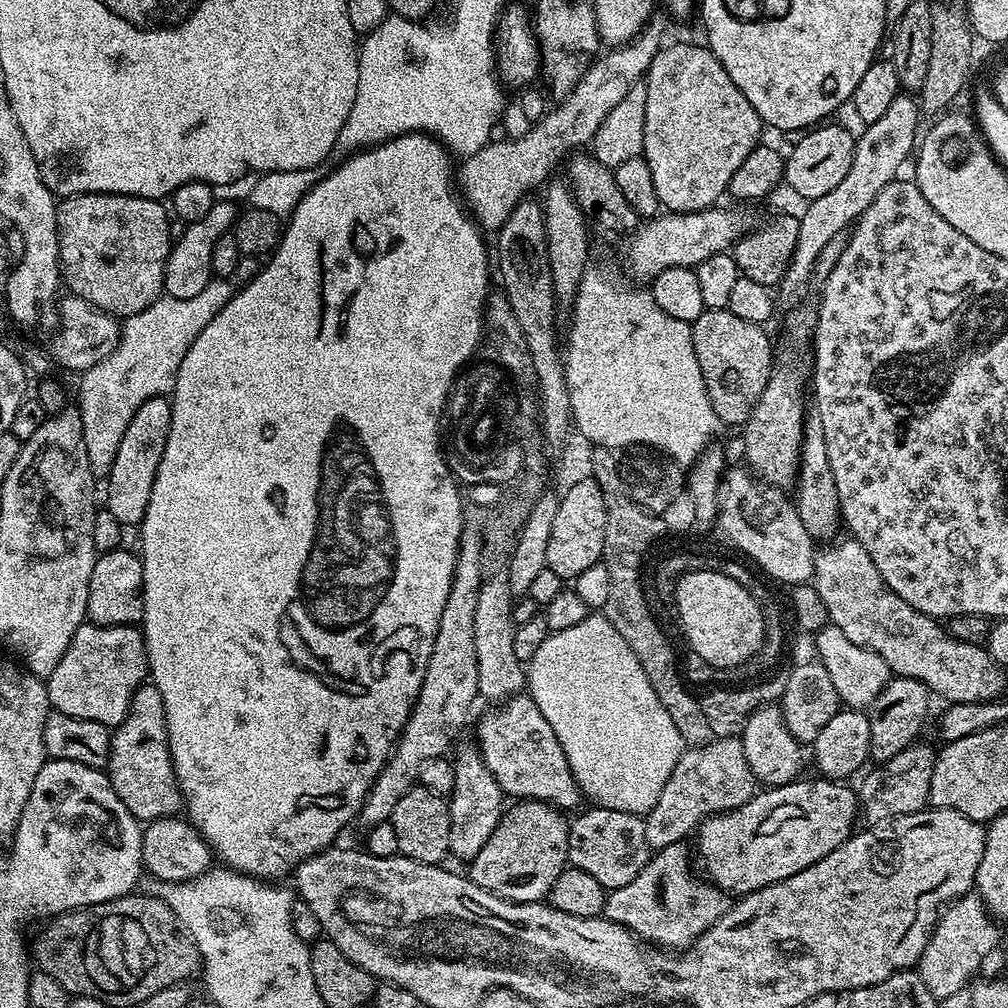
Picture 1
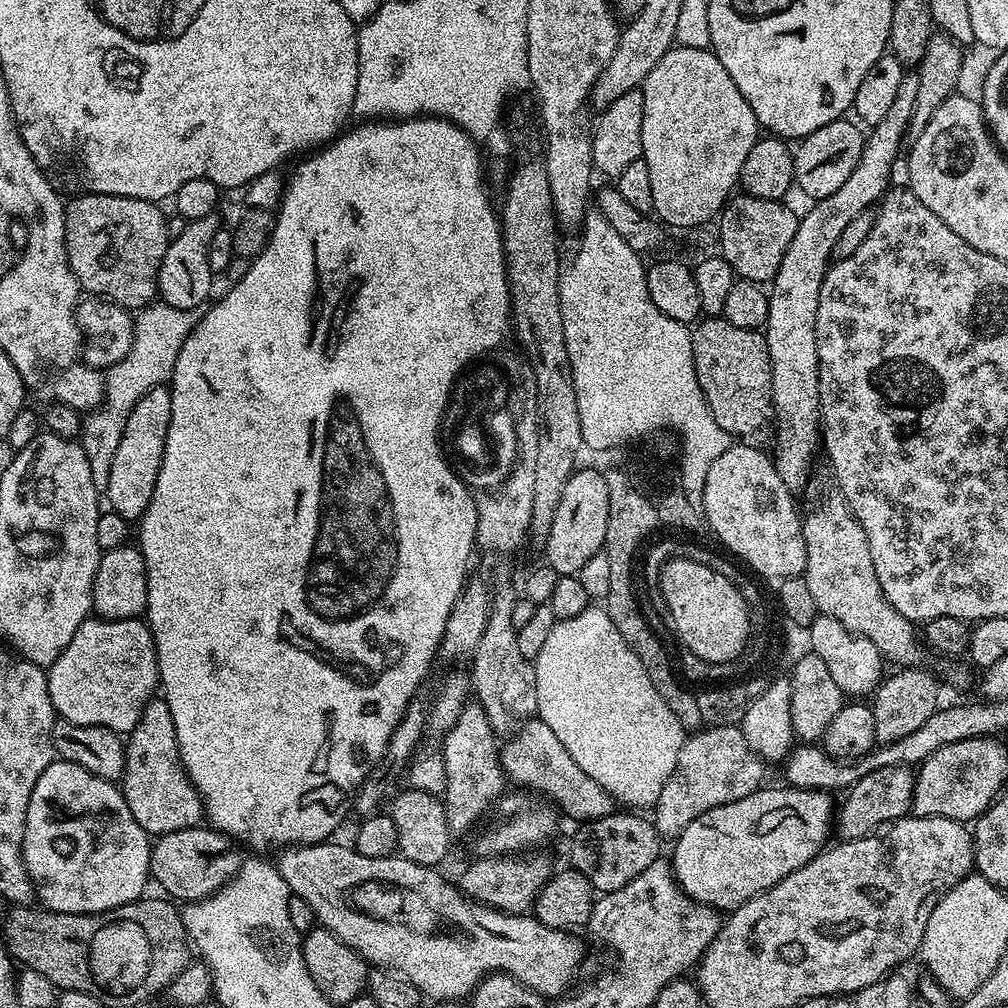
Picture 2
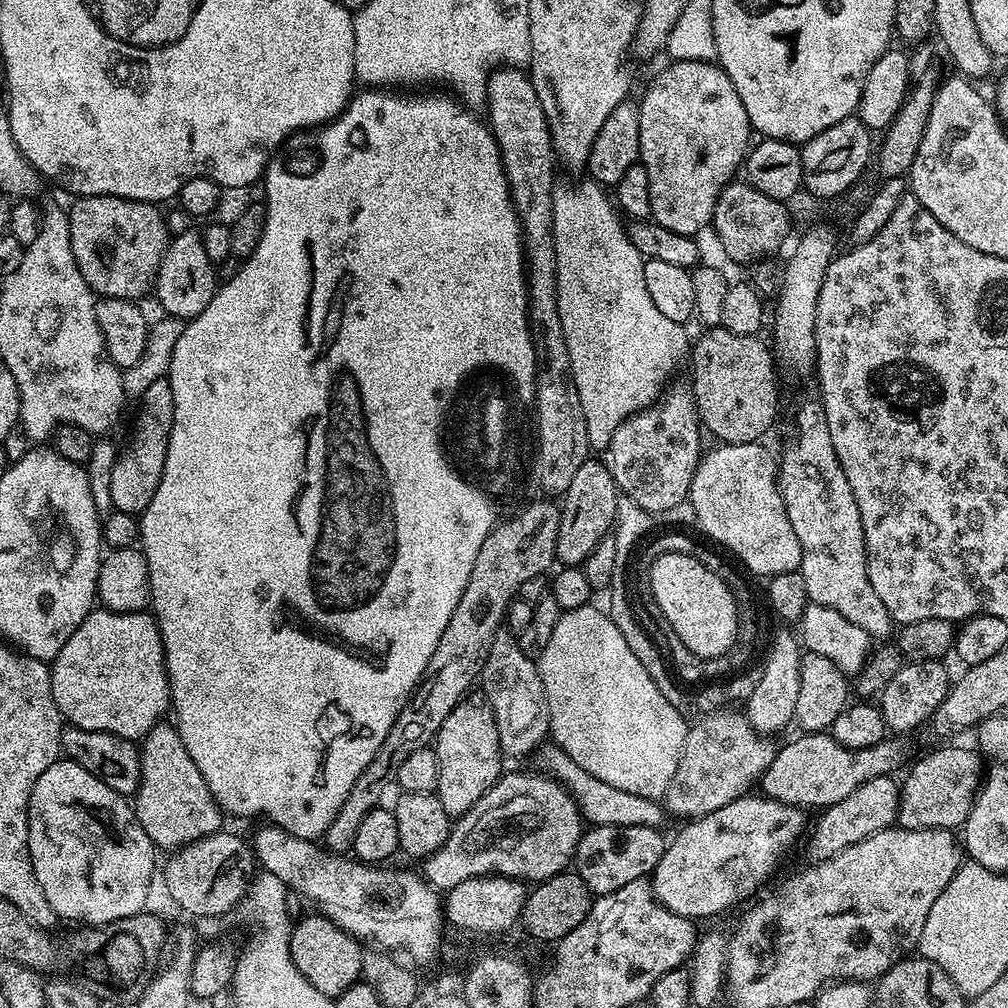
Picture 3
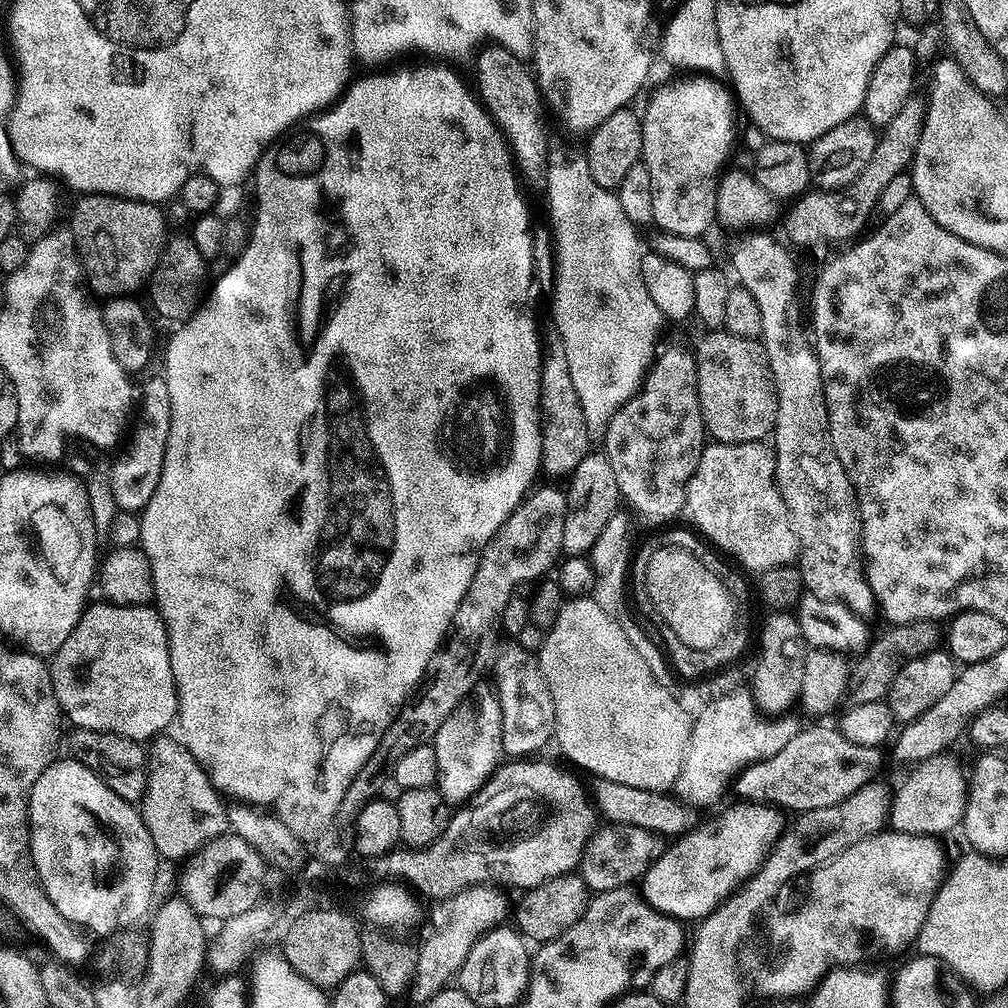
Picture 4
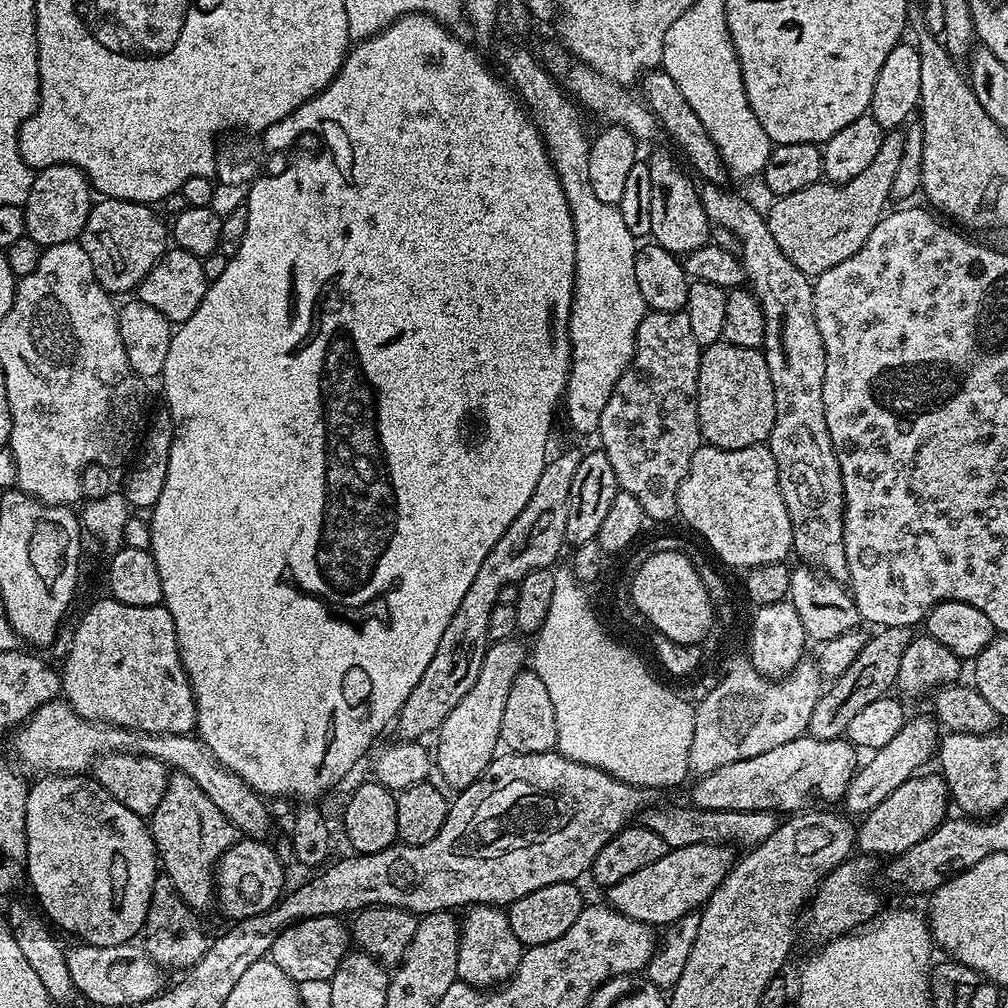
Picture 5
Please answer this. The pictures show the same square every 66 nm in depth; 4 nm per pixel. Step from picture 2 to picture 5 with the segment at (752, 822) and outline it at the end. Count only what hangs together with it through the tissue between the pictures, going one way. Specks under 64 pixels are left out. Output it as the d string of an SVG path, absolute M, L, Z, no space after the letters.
M699 844L685 848L669 848L654 866L646 866L630 878L622 878L606 890L606 900L616 911L643 924L667 926L682 914L703 909L705 902L718 890L734 863L733 849L723 844Z

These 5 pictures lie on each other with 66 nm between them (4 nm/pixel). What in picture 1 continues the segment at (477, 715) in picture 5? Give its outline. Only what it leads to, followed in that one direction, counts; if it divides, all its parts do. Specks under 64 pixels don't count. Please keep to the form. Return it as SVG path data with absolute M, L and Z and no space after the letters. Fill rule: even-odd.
M461 743L455 749L456 756L452 760L454 766L454 786L447 797L450 810L450 846L449 853L463 862L470 862L486 846L486 838L494 834L501 816L506 811L506 797L504 791L490 770L486 770L484 755L480 753L475 743ZM461 747L461 748L460 748ZM460 748L460 749L459 749ZM505 803L505 804L504 804Z

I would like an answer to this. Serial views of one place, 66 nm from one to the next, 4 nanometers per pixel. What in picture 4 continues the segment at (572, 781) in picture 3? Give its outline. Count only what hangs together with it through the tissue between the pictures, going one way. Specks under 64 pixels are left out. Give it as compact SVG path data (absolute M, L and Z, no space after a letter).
M599 778L591 782L593 784L590 784L590 792L597 811L609 824L642 826L642 830L650 830L655 836L661 838L679 838L687 835L688 832L695 831L701 823L701 813L697 809L668 792L638 790L622 782L610 782Z

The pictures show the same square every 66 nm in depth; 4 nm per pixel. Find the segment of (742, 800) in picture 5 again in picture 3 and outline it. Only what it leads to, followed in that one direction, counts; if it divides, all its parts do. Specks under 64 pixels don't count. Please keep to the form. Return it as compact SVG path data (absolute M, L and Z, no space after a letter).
M827 731L804 732L797 740L777 751L774 762L760 777L758 788L763 795L783 804L793 804L795 808L805 810L823 810L842 802L842 798L854 794L862 782L870 782L870 778L892 776L900 767L905 767L904 759L908 756L908 748L903 739L885 738L874 746L865 748L847 748L836 741Z

